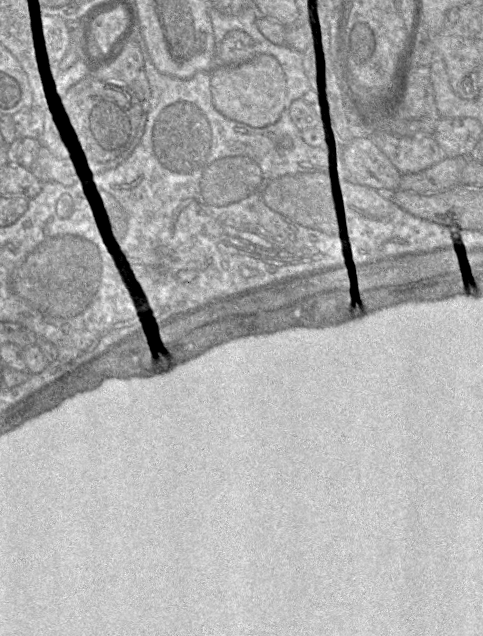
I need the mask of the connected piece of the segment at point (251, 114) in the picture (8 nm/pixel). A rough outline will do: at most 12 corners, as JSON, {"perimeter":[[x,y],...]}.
{"perimeter":[[268,54],[211,72],[224,117],[253,128],[276,123],[287,86]]}

